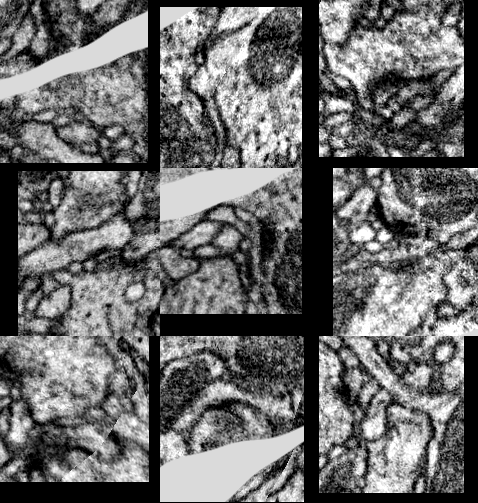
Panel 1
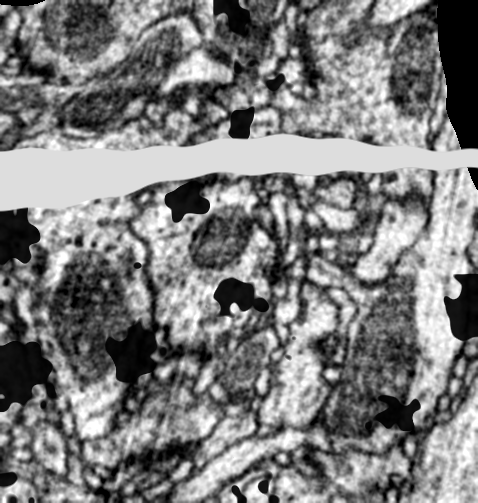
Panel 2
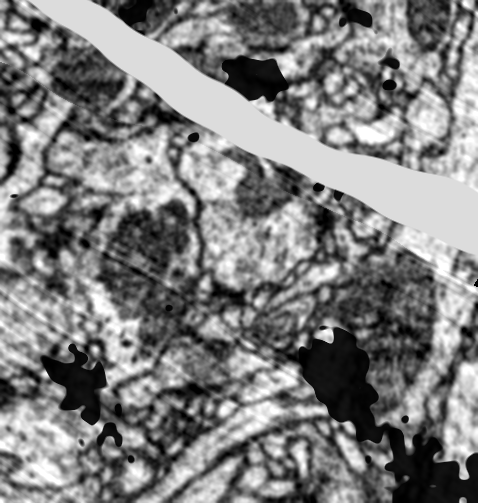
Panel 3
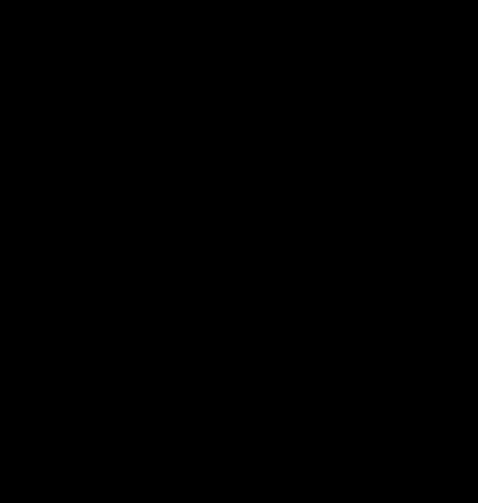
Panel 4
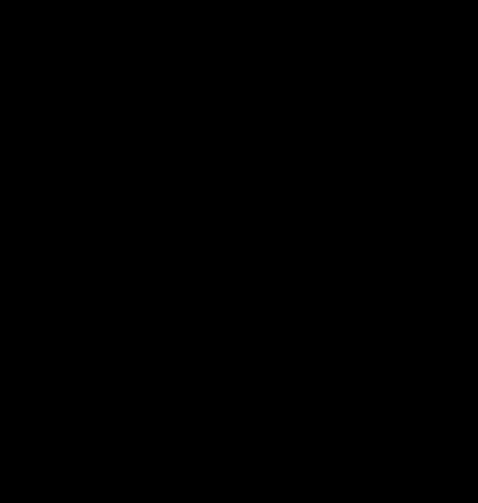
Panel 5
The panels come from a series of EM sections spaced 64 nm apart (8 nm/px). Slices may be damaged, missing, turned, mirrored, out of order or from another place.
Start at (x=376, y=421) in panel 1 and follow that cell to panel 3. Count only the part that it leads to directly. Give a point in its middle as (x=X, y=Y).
(x=319, y=274)

